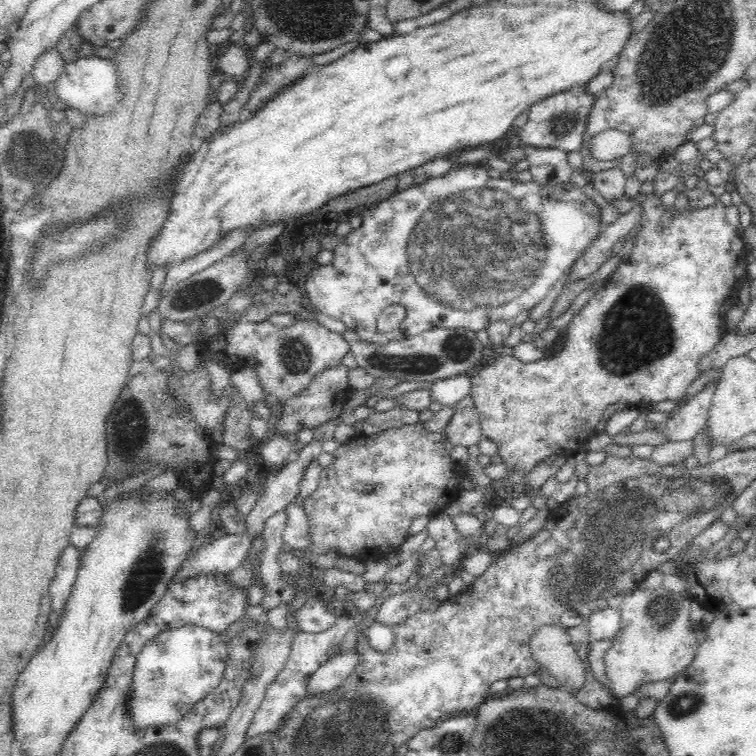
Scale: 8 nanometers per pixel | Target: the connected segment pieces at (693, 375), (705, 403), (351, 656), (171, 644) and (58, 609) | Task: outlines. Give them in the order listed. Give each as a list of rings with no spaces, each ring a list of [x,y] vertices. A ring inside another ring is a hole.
[[[650,188],[643,192],[644,198],[638,202],[641,214],[638,218],[637,232],[631,252],[625,260],[621,260],[616,266],[612,276],[604,281],[603,287],[590,299],[582,308],[579,308],[573,315],[565,334],[560,335],[556,342],[548,346],[548,353],[544,358],[534,362],[522,362],[514,355],[500,355],[494,360],[488,360],[486,364],[474,368],[470,373],[471,391],[470,396],[473,398],[477,411],[479,412],[479,421],[483,436],[493,440],[497,444],[497,452],[506,463],[508,474],[500,480],[492,480],[489,485],[489,492],[481,500],[482,503],[490,507],[495,506],[498,502],[507,502],[512,496],[512,486],[524,481],[525,476],[540,462],[544,462],[551,454],[569,455],[572,447],[583,447],[584,443],[596,432],[596,425],[602,420],[604,410],[610,404],[623,402],[627,405],[640,404],[640,402],[662,402],[662,400],[676,401],[684,396],[686,389],[693,380],[699,378],[696,364],[699,364],[700,358],[707,355],[720,343],[725,334],[724,316],[732,302],[736,298],[736,293],[741,287],[741,282],[746,278],[745,258],[748,249],[742,241],[742,233],[734,229],[726,221],[724,215],[724,206],[719,202],[708,208],[697,208],[695,206],[682,210],[682,212],[671,208],[671,216],[666,226],[660,226],[662,218],[667,212],[667,207],[661,202],[661,198],[654,194]]]
[[[722,371],[718,380],[712,380],[707,383],[693,398],[687,401],[686,404],[676,409],[676,411],[673,412],[672,418],[666,420],[664,423],[665,429],[663,433],[669,438],[669,440],[674,440],[676,442],[693,440],[696,434],[701,432],[702,428],[704,428],[704,424],[706,424],[706,418],[708,418],[708,412],[711,407],[713,394],[715,393],[721,374]]]
[[[356,649],[338,650],[310,676],[307,694],[322,694],[338,689],[356,670],[360,662]]]
[[[184,624],[152,636],[136,656],[133,689],[128,692],[128,717],[135,730],[175,725],[224,680],[225,668],[230,664],[227,644],[206,628]]]
[[[72,544],[60,555],[56,576],[49,587],[51,611],[54,618],[60,618],[64,614],[64,608],[70,600],[72,587],[77,578],[79,556],[80,552]]]

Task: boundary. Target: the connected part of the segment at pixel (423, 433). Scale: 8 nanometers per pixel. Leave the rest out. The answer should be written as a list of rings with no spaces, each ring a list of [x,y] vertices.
[[[406,424],[402,428],[394,428],[394,430],[386,430],[374,438],[356,438],[356,440],[350,439],[350,442],[345,442],[340,445],[334,452],[334,458],[330,465],[322,468],[320,471],[318,488],[308,496],[308,498],[302,498],[298,500],[304,512],[306,512],[306,518],[308,518],[308,535],[310,536],[311,546],[308,548],[310,553],[315,556],[328,555],[335,552],[340,556],[349,556],[355,558],[356,561],[368,561],[379,560],[383,556],[392,554],[396,550],[400,549],[404,540],[407,541],[409,537],[409,526],[413,518],[416,516],[433,516],[437,512],[441,512],[452,501],[456,501],[458,493],[460,492],[460,482],[462,482],[462,476],[460,476],[459,467],[450,459],[448,451],[444,448],[444,442],[446,435],[440,433],[432,433],[424,429],[424,425],[420,424]]]

